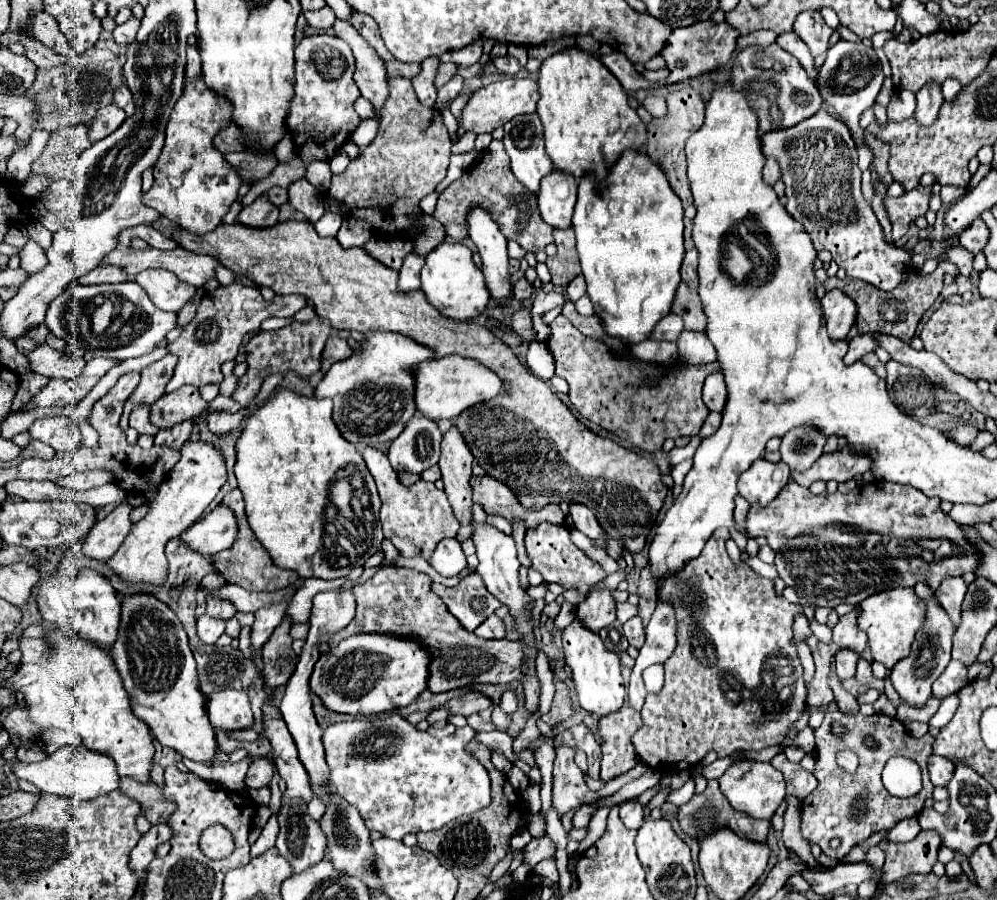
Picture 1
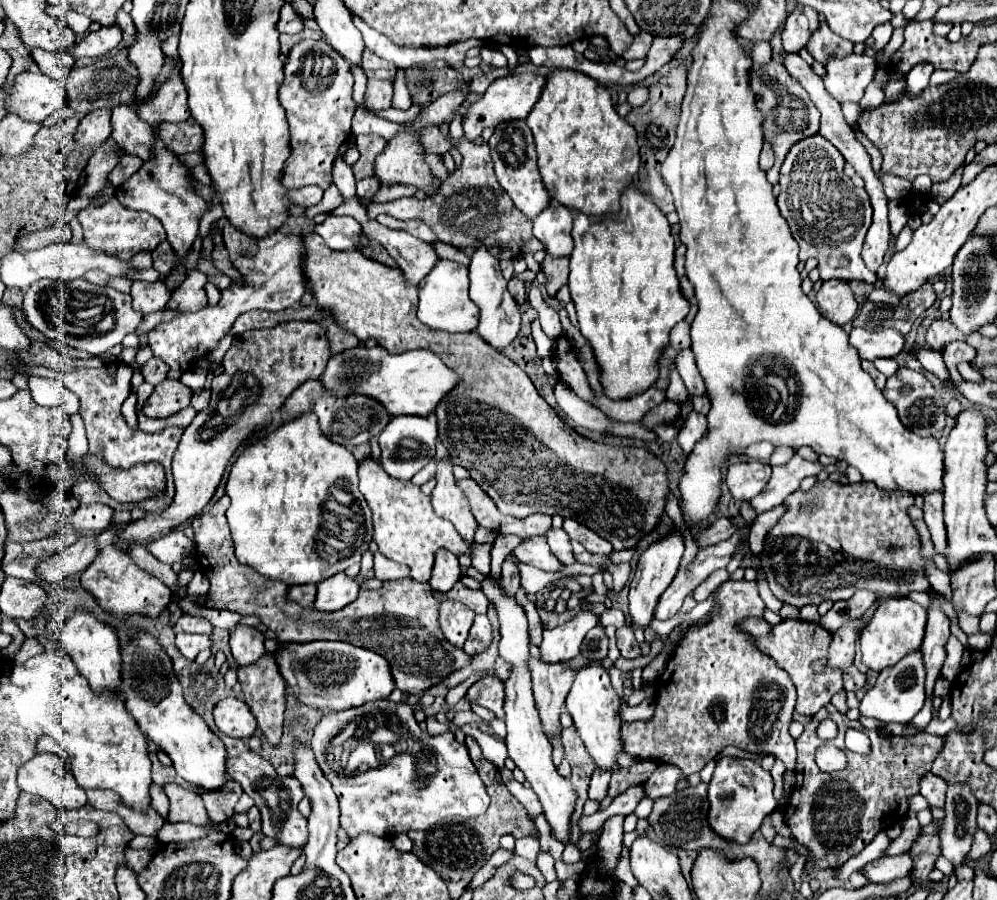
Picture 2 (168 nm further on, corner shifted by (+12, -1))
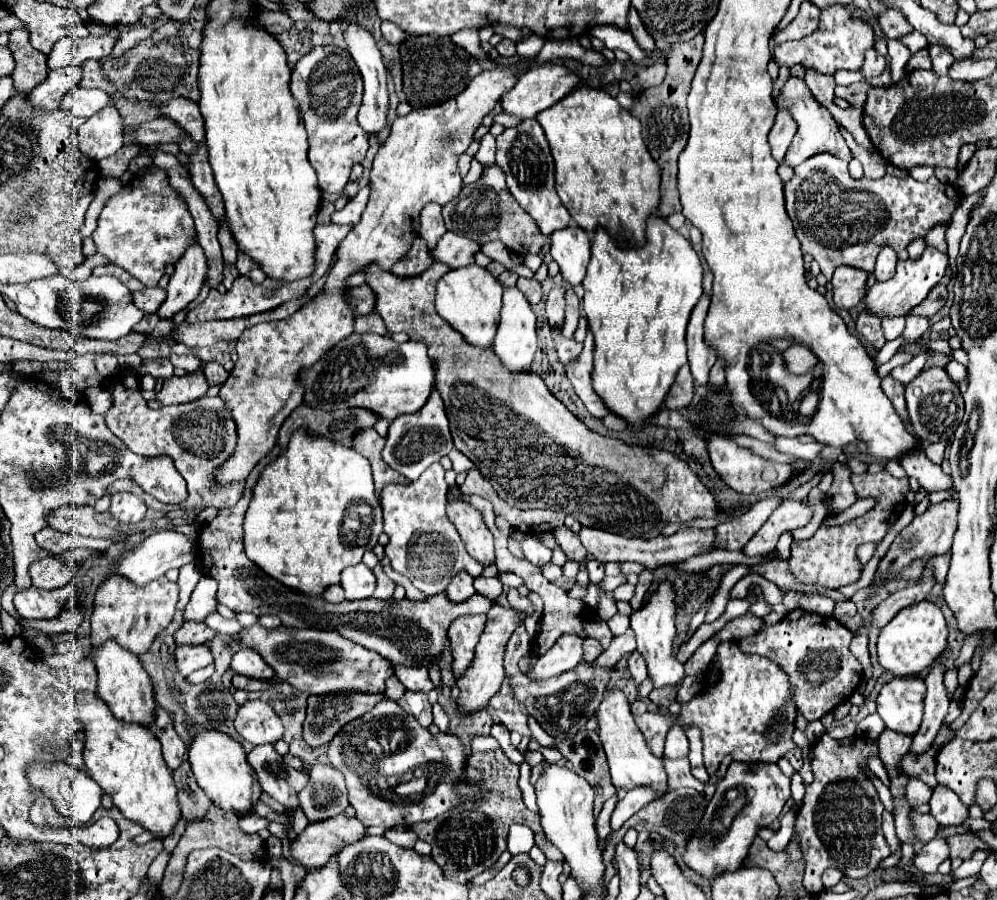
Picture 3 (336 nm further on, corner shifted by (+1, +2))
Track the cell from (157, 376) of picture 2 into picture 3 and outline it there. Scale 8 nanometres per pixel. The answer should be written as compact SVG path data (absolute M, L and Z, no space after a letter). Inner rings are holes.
M170 355L170 363L174 367L178 367L178 369L186 371L186 373L192 373L192 371L196 371L200 367L200 359L196 355L182 355L182 357Z

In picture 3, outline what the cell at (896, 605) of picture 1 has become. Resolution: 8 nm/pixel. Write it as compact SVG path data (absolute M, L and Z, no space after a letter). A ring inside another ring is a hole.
M922 601L912 607L904 607L878 635L878 661L894 675L920 675L946 647L946 621L942 611L930 603Z

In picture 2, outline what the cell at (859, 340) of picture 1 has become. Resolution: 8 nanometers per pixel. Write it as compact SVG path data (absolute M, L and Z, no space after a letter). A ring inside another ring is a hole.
M853 328L849 334L849 344L859 350L859 356L863 360L877 360L877 358L895 358L903 350L905 338L899 330L893 328L881 332Z

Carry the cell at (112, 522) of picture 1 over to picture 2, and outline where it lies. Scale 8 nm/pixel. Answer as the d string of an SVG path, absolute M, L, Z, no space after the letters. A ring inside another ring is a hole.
M85 536L73 546L67 546L61 552L53 554L51 558L43 560L37 566L37 576L43 582L57 584L65 578L71 578L77 572L83 572L93 562L95 556L97 556L95 536Z

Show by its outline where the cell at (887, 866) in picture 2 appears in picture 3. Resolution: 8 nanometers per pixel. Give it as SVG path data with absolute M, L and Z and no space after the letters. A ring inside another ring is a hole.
M932 839L924 845L924 851L918 851L914 855L914 867L922 873L936 873L938 865L948 859L948 845L946 839Z

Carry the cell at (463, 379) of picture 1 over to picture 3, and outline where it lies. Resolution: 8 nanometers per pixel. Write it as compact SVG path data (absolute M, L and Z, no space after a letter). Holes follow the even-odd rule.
M352 333L334 345L320 363L304 371L304 401L312 407L332 411L334 405L366 407L384 419L396 419L402 413L416 413L428 401L434 389L436 363L426 353L426 345L418 341L394 343L390 335Z

